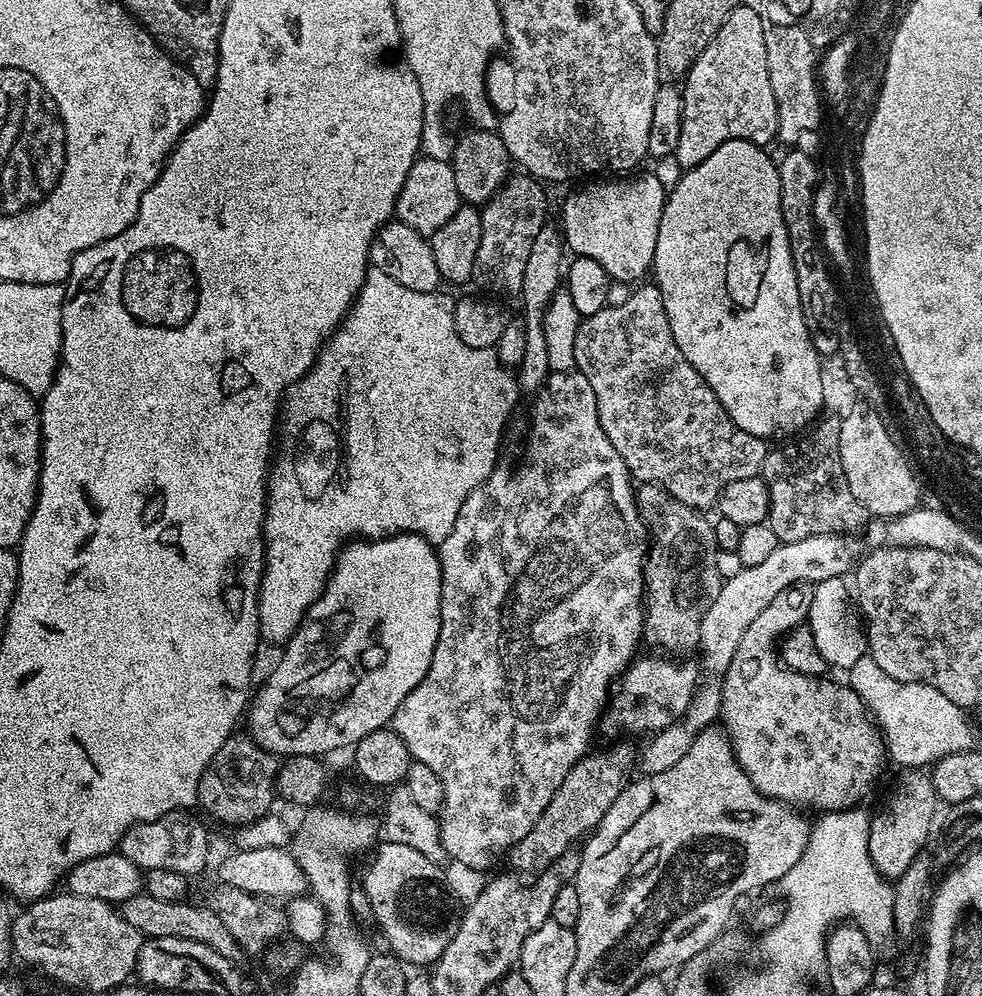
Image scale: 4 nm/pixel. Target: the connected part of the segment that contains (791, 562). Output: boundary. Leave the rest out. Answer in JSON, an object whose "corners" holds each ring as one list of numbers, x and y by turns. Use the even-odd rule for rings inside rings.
{"corners":[[818,534,810,538,802,538,802,542,786,542,779,544,758,566,741,567,738,574,727,577,720,584,715,598,710,602,706,614,702,618,699,651,704,652,702,672,715,682,723,681,726,670,734,658,734,650,738,650,738,642,742,642,742,634,746,634,746,626,782,594,782,590,793,584,821,584,835,576,843,577,844,571,851,569,852,548,843,535]]}

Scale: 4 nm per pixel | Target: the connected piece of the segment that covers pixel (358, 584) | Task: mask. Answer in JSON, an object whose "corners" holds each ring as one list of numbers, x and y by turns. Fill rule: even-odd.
{"corners":[[397,534,383,538,356,538,345,543,340,549,340,555,336,557,332,565,332,572,328,581,324,583,324,589,318,599,308,608,303,622,296,629,292,639,283,645,284,653,280,661,272,668,272,673,264,680,264,685,255,689,250,700,250,707,246,712,248,720,247,731,250,733,256,745,265,748,266,751,280,758,289,756,315,756,324,758,327,752,336,752,339,748,351,749,366,734,385,727,391,721,398,706,422,682,426,670,430,666,430,658,434,654,434,646,438,642,438,630,440,629,440,557,437,549,420,536,411,534]]}

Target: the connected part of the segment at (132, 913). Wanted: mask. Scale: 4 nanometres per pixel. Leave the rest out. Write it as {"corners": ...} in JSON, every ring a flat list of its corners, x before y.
{"corners":[[147,892,130,898,120,904,120,911,126,922,130,926,140,931,148,938,172,937,184,940,194,940,205,946,210,946,218,954,233,962,240,961,244,956,244,951,237,940,228,931,222,922,222,918,217,909,206,906,196,906,188,904,189,901,164,902,158,898,152,898]]}

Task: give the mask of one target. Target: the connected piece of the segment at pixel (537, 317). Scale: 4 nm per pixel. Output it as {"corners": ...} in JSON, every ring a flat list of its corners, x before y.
{"corners":[[546,222,542,226,542,230,538,230,538,238,534,238,534,246,530,249,530,259,526,262,526,274,522,278,522,290,519,295,519,299,524,300,522,321,525,328,526,350,522,362,518,366,518,372,520,372,518,384,525,393,535,393,544,385,544,381,550,375,546,337,543,334,544,309,557,292,557,289,561,287,562,265,565,263,564,252,566,253,566,244,562,239,561,229,557,225,555,228,552,222]]}

